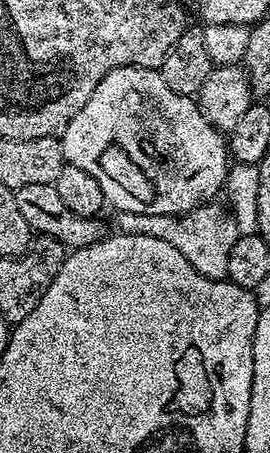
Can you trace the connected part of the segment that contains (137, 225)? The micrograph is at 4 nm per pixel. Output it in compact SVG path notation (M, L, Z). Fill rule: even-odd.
M211 201L189 215L145 215L144 213L117 212L117 230L123 235L147 235L160 237L160 241L168 241L180 253L184 253L184 261L192 265L204 277L209 279L226 279L228 269L228 253L232 253L232 245L238 240L238 230L234 215L229 206L221 202Z

